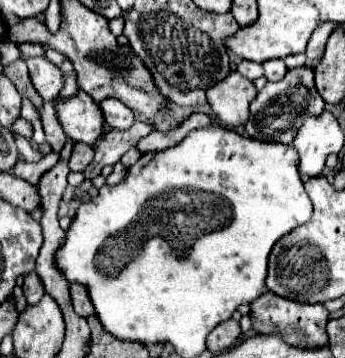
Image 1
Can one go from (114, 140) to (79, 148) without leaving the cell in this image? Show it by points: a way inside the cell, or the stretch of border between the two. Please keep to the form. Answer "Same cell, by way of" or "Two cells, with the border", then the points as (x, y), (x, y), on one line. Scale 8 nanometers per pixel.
Two cells, with the border (83, 172), (86, 170), (86, 167), (88, 167), (88, 165), (92, 162), (92, 159), (94, 159), (94, 147)

